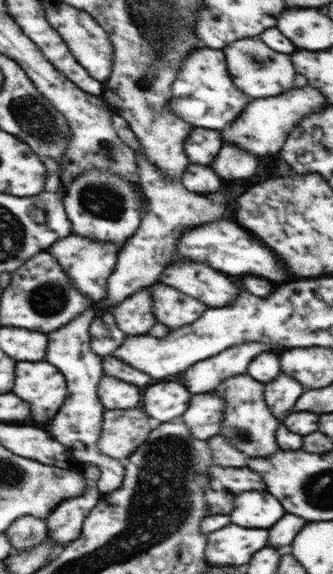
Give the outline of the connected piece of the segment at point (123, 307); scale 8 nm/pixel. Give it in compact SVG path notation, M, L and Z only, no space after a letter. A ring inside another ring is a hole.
M140 290L123 300L111 311L117 327L129 336L147 334L158 319L152 308L151 292Z

